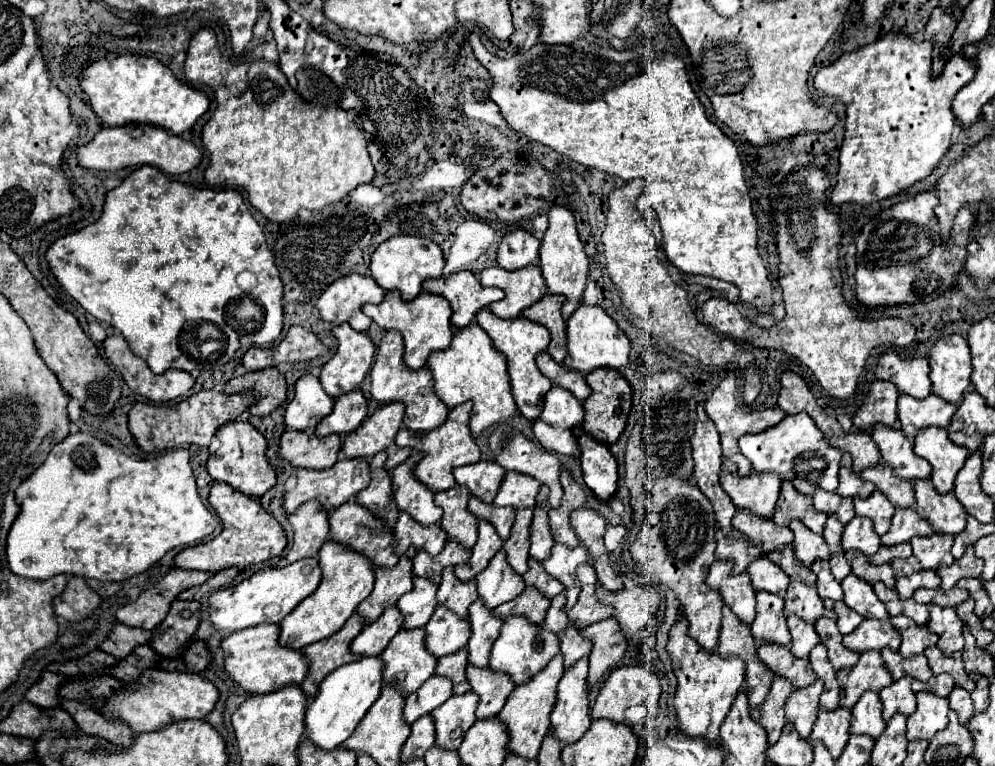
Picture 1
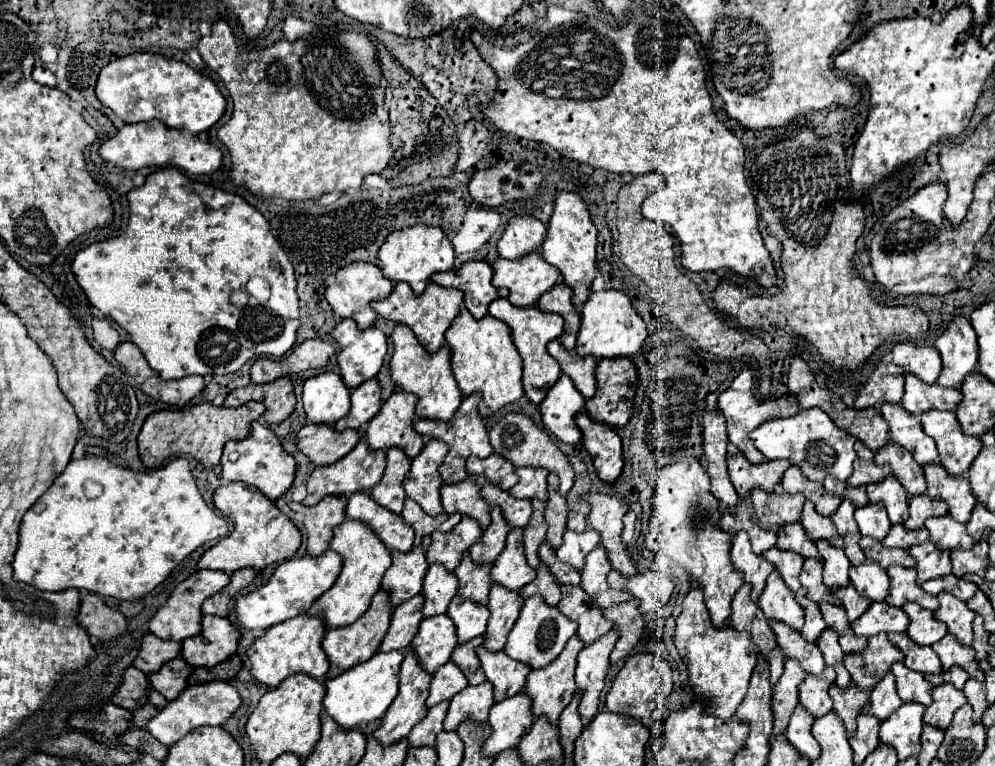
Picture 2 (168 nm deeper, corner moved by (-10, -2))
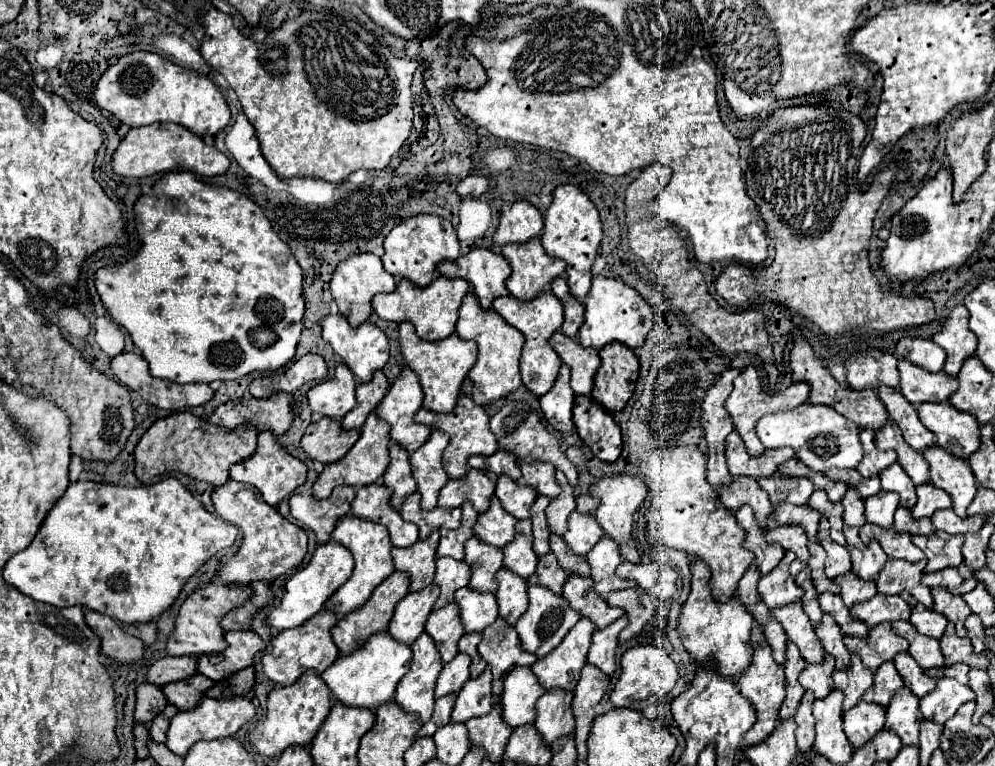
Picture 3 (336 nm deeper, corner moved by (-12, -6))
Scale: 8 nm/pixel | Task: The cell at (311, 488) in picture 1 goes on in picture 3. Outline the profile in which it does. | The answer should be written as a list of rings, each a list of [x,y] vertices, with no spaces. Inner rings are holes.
[[[371,412],[361,428],[361,438],[355,442],[355,446],[339,462],[327,464],[325,470],[319,474],[317,482],[313,484],[313,498],[317,498],[317,500],[329,498],[335,486],[347,484],[353,488],[361,488],[367,484],[375,484],[383,476],[383,472],[387,470],[387,464],[389,464],[389,424],[379,420]]]

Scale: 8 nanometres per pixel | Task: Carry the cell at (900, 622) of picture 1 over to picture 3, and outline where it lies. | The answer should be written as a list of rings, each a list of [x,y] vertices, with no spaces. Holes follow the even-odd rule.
[[[901,594],[901,598],[905,602],[911,602],[911,624],[915,626],[915,630],[919,634],[925,634],[925,636],[931,636],[931,638],[941,638],[943,632],[945,632],[945,626],[947,626],[947,618],[921,606],[915,598],[909,598],[909,594]]]

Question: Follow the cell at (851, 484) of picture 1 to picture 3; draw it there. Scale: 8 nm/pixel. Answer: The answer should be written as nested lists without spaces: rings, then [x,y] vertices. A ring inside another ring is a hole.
[[[861,430],[859,434],[861,438],[861,446],[863,446],[863,460],[859,462],[857,470],[863,478],[869,476],[877,476],[881,474],[885,468],[889,468],[891,464],[897,462],[897,454],[893,454],[893,450],[887,452],[879,452],[875,448],[875,432],[871,430]]]

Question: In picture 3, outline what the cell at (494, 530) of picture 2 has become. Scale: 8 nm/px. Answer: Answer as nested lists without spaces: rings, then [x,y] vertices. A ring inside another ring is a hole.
[[[493,496],[491,508],[485,514],[479,514],[473,534],[485,544],[503,548],[505,544],[509,544],[513,540],[515,524],[517,524],[517,520],[509,512],[505,512],[501,502]]]

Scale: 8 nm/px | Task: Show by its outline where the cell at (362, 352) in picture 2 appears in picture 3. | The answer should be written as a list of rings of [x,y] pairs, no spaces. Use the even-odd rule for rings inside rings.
[[[329,314],[329,316],[325,316],[321,320],[321,326],[323,326],[323,340],[327,344],[331,344],[333,352],[355,374],[357,382],[369,382],[373,378],[373,372],[381,370],[387,364],[387,360],[389,360],[389,340],[371,322],[365,322],[359,328],[351,328],[345,316],[341,316],[341,314]]]

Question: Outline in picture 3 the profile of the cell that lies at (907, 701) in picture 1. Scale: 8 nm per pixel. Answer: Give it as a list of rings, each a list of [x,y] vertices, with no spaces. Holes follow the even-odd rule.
[[[897,654],[897,658],[893,662],[905,682],[905,688],[909,688],[917,698],[927,696],[935,688],[935,678],[925,676],[923,670],[917,666],[917,662],[913,662],[913,658],[909,658],[909,654]]]

